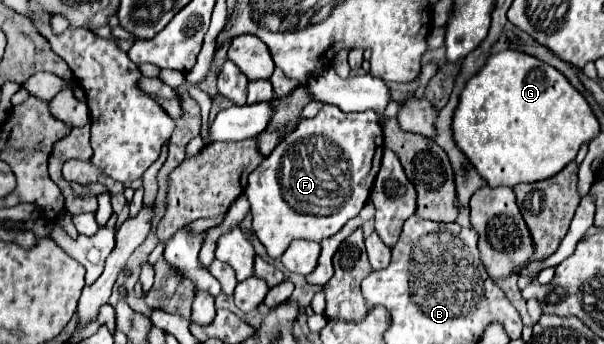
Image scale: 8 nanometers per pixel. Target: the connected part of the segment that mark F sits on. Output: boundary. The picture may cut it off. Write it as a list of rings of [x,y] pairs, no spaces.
[[[324,106],[314,118],[308,118],[308,120],[302,120],[298,124],[298,128],[288,136],[284,138],[274,150],[272,154],[262,162],[262,166],[258,166],[250,178],[248,178],[248,188],[246,188],[246,196],[248,196],[248,202],[250,202],[250,210],[252,210],[252,230],[254,234],[258,236],[258,240],[266,246],[268,250],[268,256],[270,258],[280,258],[286,248],[290,246],[292,240],[298,240],[298,238],[304,238],[304,240],[314,240],[314,242],[322,242],[324,238],[330,238],[334,236],[348,220],[352,220],[364,206],[364,202],[368,200],[370,196],[370,188],[374,184],[374,178],[380,170],[380,160],[376,156],[376,166],[374,166],[374,154],[384,150],[384,144],[382,144],[382,126],[378,122],[378,118],[374,118],[374,112],[342,112],[338,106]]]

